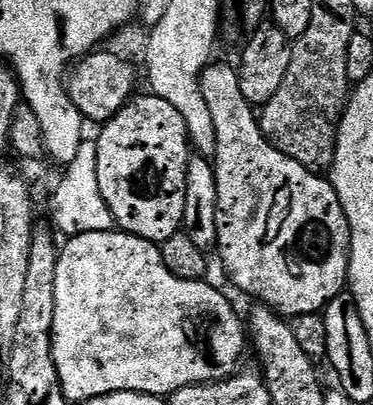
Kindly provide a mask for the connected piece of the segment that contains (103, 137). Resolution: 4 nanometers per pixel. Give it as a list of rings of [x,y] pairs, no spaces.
[[[153,94],[135,95],[129,104],[121,108],[112,119],[107,120],[101,125],[98,136],[98,150],[96,149],[96,157],[98,159],[98,182],[99,192],[102,195],[103,202],[108,210],[114,216],[114,223],[121,231],[131,232],[133,236],[139,236],[145,240],[151,240],[153,244],[165,245],[165,240],[170,240],[174,235],[177,237],[183,231],[186,206],[186,172],[192,157],[192,145],[190,142],[190,132],[186,129],[184,118],[180,114],[180,110],[176,110],[176,106],[172,106],[172,102],[164,102],[164,98]]]

